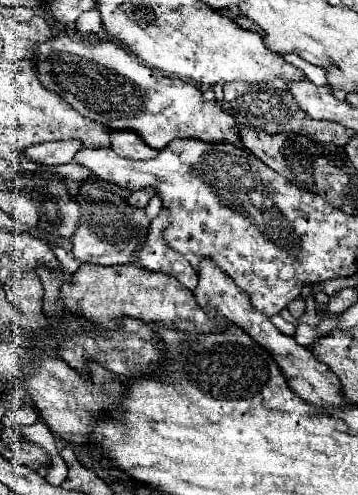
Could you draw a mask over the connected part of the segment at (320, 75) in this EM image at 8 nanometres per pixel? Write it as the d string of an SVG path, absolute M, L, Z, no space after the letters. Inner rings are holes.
M285 54L285 60L291 62L293 66L297 66L299 70L303 70L303 74L305 74L313 84L317 84L317 86L327 86L327 84L329 84L329 82L327 82L327 70L325 70L325 68L313 66L313 64L305 62L303 58L299 58L299 56L295 56L295 54Z

